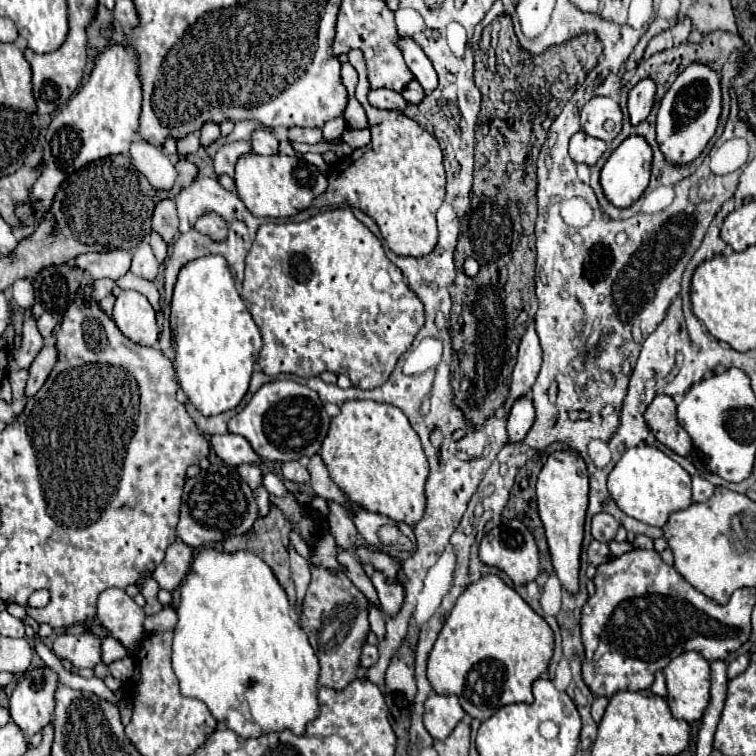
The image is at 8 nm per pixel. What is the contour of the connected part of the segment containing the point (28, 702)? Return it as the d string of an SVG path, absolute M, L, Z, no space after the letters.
M33 667L29 669L17 683L17 687L11 693L9 699L9 711L11 711L11 719L23 729L23 733L31 739L31 735L39 733L53 717L53 709L55 709L55 689L59 685L59 677L51 667Z

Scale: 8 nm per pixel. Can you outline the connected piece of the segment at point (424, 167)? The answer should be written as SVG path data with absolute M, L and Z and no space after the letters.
M361 51L349 53L349 63L359 73L355 97L367 111L371 125L371 143L363 149L355 149L351 155L353 169L331 169L329 187L323 195L313 201L313 207L329 205L351 205L367 213L379 227L385 243L395 255L401 257L423 257L429 255L437 245L435 213L445 197L445 171L443 153L437 139L427 133L413 119L399 111L383 111L371 107L367 101L369 79Z

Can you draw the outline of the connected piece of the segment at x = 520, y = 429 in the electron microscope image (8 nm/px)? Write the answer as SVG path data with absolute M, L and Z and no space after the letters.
M523 395L519 397L513 407L511 407L511 413L509 413L509 419L507 419L507 431L509 431L509 441L521 441L527 431L531 429L535 421L535 407L533 407L533 401L531 397Z

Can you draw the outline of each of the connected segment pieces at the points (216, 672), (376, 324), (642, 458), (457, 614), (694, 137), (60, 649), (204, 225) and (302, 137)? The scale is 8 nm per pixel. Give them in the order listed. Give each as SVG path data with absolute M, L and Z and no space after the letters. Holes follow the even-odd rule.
M203 549L193 565L191 571L187 575L187 579L181 585L181 601L177 607L177 627L175 627L175 637L173 637L173 671L179 679L179 687L181 693L185 697L193 697L199 699L207 705L207 709L211 711L211 715L225 723L231 731L235 731L239 737L261 737L265 733L271 731L285 731L289 729L293 735L305 735L305 725L315 719L319 715L319 703L317 703L317 677L319 677L319 661L317 655L313 651L313 647L309 645L309 639L305 637L303 629L289 617L289 601L285 591L281 589L279 581L275 579L273 571L269 569L269 565L265 561L261 561L257 555L249 553L249 551L237 551L237 553L219 553L215 549Z
M329 209L329 211L319 213L307 221L301 221L301 223L267 223L267 225L261 225L257 229L257 237L255 237L247 257L245 257L245 279L243 279L241 297L247 301L249 313L253 315L257 327L261 329L261 335L263 335L263 349L261 349L259 359L257 359L263 373L267 373L267 375L291 373L291 375L299 375L299 377L315 377L315 375L321 375L323 371L333 371L337 375L339 373L347 375L351 379L353 387L359 387L359 389L375 389L375 387L383 385L389 379L391 371L395 369L397 359L411 347L417 331L425 323L421 299L413 293L413 289L409 289L409 283L405 281L403 273L385 257L381 241L359 219L355 219L355 215L349 209ZM377 269L389 271L389 275L393 279L389 291L373 289L371 281L373 281L373 275Z
M645 443L623 453L623 457L615 463L613 471L609 473L607 487L613 501L623 513L653 527L663 527L673 511L687 509L693 503L691 475L671 457L667 457L661 449Z
M485 575L461 593L453 611L449 613L429 655L427 677L439 695L457 695L465 713L483 721L503 705L533 703L531 685L549 669L553 647L553 629L547 625L547 621L537 615L515 589L507 587L501 577Z
M689 63L673 81L657 111L657 143L673 165L693 161L715 135L721 117L721 73L705 63Z
M63 633L53 641L53 653L69 659L75 667L93 669L101 661L101 637L95 633Z
M207 213L199 217L195 223L195 229L199 233L205 233L207 237L213 237L213 241L225 241L227 237L227 223L215 213Z
M293 127L289 131L289 141L299 141L299 143L309 143L315 145L321 141L321 129L311 129L311 127Z

